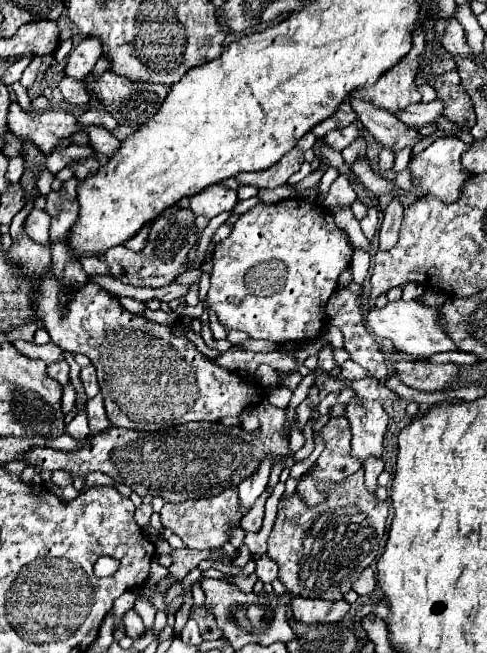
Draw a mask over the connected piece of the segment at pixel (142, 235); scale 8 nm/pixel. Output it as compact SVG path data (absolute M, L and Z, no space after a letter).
M150 222L150 224L142 226L142 230L140 230L140 232L138 232L134 238L130 238L130 242L126 242L126 246L128 246L128 248L132 248L134 252L140 252L140 250L144 248L146 240L148 240L148 234L150 234L150 228L152 228L152 224L154 224L154 222Z

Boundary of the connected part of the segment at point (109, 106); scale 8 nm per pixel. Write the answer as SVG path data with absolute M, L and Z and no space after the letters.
M104 72L96 82L92 82L90 88L96 92L102 106L118 120L118 124L132 126L132 128L140 128L142 124L146 124L160 110L162 102L168 96L168 86L164 86L164 84L132 82L132 80L124 78L124 76L112 74L112 72Z

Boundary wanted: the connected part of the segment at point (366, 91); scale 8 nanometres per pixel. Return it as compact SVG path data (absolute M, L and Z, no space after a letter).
M416 28L412 38L412 50L394 68L382 74L374 86L358 88L352 96L392 114L402 112L410 104L418 104L420 92L414 83L414 76L417 74L418 57L425 49L424 30Z

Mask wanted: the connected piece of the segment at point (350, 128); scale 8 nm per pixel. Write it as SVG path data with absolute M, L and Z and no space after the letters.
M348 124L346 128L340 128L340 130L334 130L334 132L326 134L324 140L328 142L330 148L342 150L342 148L350 146L358 136L360 136L360 134L358 134L358 126L356 126L356 124Z

